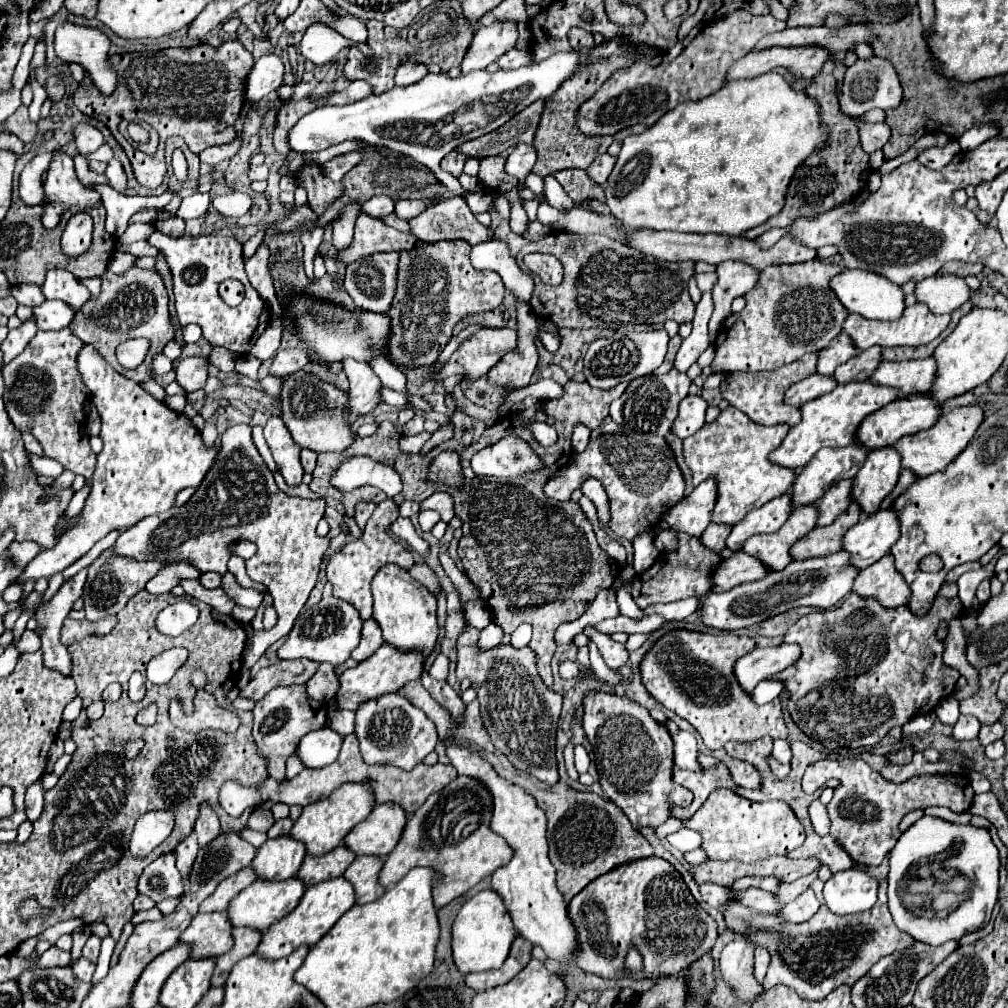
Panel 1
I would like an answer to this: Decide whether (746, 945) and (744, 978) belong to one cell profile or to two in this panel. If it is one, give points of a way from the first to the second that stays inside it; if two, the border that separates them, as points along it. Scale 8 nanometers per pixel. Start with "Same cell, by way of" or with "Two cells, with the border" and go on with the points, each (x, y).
Same cell, by way of (744, 962)

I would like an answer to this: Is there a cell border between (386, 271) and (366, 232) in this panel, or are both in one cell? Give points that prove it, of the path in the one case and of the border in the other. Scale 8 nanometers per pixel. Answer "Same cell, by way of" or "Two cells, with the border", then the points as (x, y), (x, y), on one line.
Two cells, with the border (346, 265), (357, 262), (362, 258), (369, 258), (371, 255), (379, 254), (380, 252), (399, 253)

